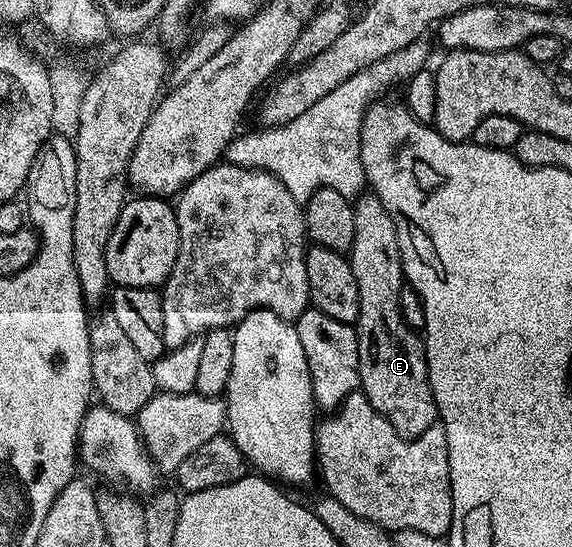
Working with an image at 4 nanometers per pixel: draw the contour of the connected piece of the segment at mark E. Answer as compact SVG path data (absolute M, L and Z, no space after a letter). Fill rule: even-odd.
M373 193L359 195L353 200L353 205L356 237L352 237L348 258L352 265L352 273L356 277L356 285L360 289L360 313L356 324L360 357L358 366L360 390L368 397L370 404L384 416L388 425L392 425L394 434L402 439L415 439L436 422L438 406L432 397L432 389L428 381L426 345L423 336L406 324L400 309L400 293L404 286L404 276L396 225L392 225L392 217L388 217L388 209L380 205L380 197L376 197Z

